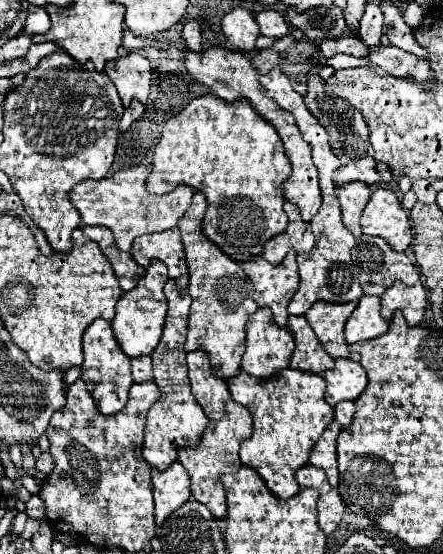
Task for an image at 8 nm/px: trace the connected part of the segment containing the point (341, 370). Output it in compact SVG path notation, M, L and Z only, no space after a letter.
M337 358L335 368L323 374L327 382L325 400L329 406L335 406L343 400L355 400L367 386L367 374L359 362Z

